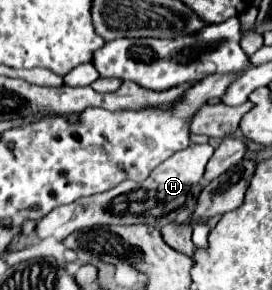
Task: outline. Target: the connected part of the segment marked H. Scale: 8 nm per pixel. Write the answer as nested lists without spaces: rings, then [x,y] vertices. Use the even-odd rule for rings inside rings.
[[[189,145],[187,149],[181,149],[173,153],[167,161],[157,165],[151,175],[141,181],[123,181],[115,189],[83,197],[71,205],[61,205],[47,213],[43,221],[37,225],[37,237],[55,237],[57,241],[63,241],[69,233],[93,225],[133,225],[133,223],[145,223],[145,225],[165,225],[169,221],[175,221],[177,211],[193,209],[195,197],[199,197],[203,189],[203,173],[205,165],[213,155],[211,145]]]

